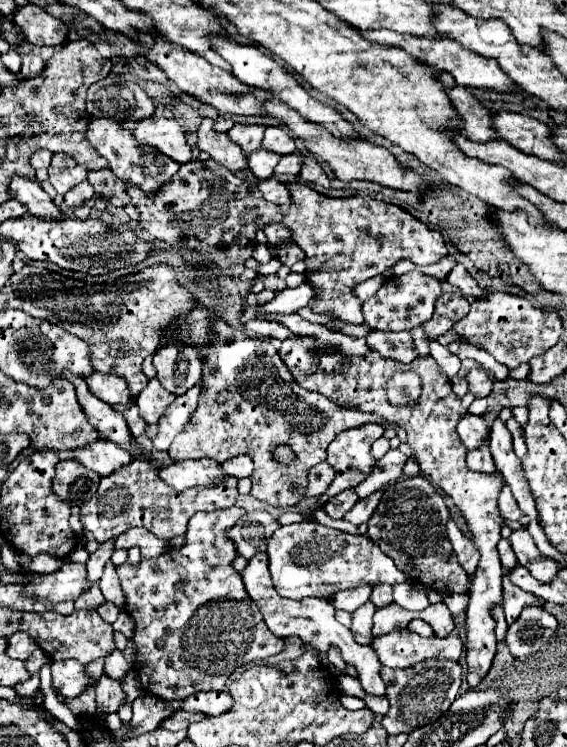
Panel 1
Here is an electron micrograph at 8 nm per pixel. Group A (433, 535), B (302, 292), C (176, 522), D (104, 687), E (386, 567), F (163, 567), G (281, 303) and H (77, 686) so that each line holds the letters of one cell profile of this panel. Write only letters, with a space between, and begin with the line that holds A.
A
B G
C
D
E
F
H

